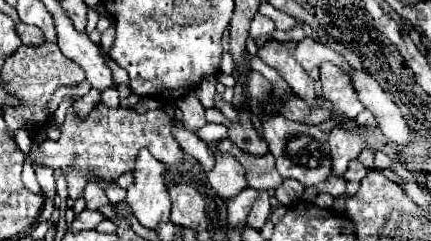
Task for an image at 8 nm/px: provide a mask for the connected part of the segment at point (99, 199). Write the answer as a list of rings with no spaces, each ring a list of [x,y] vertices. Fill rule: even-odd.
[[[88,182],[86,184],[84,198],[86,198],[86,208],[90,208],[90,210],[96,210],[98,206],[108,204],[108,198],[106,198],[104,190],[98,184],[94,184],[94,182]]]

